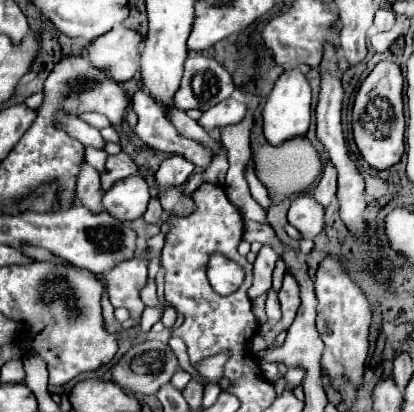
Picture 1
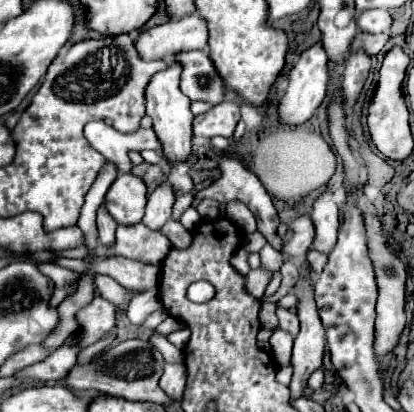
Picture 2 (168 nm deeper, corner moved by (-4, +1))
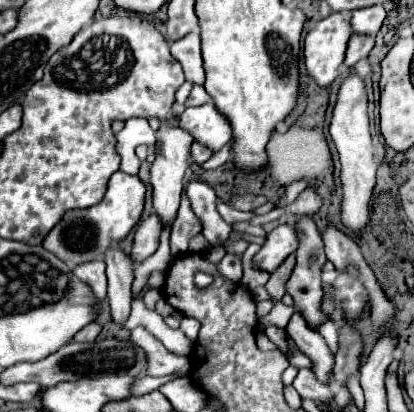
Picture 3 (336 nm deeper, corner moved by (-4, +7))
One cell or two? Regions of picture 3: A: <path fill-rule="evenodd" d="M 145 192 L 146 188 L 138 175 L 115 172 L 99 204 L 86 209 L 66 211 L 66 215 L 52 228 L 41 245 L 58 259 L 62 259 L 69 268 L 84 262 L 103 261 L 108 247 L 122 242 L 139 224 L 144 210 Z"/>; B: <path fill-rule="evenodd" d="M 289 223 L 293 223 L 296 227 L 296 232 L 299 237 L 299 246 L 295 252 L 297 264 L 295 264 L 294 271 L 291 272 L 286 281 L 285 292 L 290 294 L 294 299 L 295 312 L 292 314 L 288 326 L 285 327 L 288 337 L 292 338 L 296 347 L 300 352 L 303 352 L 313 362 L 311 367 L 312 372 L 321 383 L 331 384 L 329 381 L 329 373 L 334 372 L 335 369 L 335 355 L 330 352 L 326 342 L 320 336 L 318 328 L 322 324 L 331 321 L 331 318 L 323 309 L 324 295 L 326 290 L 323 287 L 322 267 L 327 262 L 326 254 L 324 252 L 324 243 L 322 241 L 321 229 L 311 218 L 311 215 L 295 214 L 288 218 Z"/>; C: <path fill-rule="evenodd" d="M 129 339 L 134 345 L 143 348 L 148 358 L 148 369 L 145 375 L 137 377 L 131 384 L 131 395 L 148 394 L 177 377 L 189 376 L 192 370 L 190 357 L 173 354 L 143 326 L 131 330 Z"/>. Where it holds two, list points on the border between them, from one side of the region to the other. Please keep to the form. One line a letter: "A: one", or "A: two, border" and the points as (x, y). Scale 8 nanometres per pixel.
A: one
B: two, border (296, 311), (307, 326), (318, 333)
C: two, border (145, 375), (166, 376), (175, 374), (177, 376)

